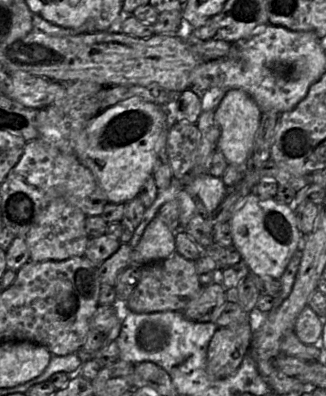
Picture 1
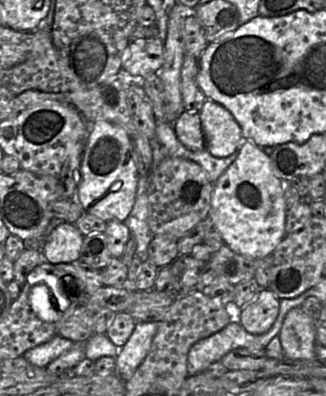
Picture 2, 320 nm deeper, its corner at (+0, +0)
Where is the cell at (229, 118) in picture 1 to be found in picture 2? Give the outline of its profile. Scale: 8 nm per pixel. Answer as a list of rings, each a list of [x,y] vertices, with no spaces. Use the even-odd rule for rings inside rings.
[[[247,141],[239,151],[236,160],[219,177],[214,184],[209,217],[214,229],[222,236],[224,243],[235,253],[250,259],[259,259],[272,255],[286,236],[286,202],[284,183],[290,182],[280,179],[272,165],[270,157],[257,145]]]

